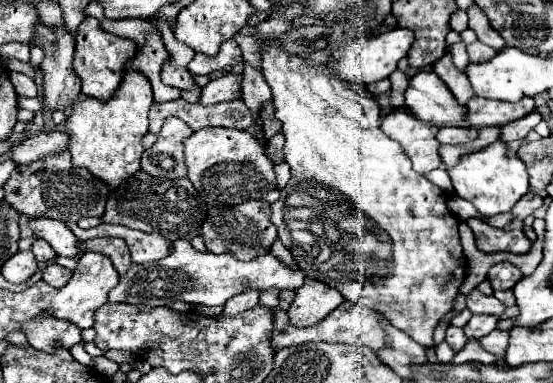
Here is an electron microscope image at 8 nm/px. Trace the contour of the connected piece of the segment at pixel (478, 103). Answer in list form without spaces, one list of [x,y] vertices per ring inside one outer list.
[[[473,96],[467,104],[467,122],[473,128],[483,128],[483,126],[505,126],[513,120],[519,120],[527,116],[529,112],[535,110],[533,98],[521,98],[521,102],[497,102],[497,100],[487,100],[487,98],[477,98]]]

